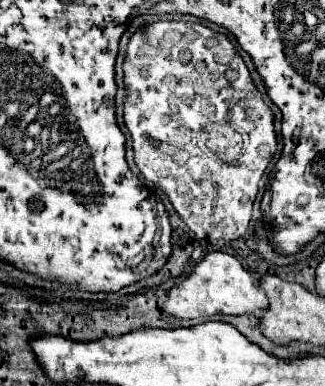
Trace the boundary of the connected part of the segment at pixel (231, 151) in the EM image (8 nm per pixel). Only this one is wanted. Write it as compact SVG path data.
M157 20L141 26L129 40L125 72L125 126L133 140L135 164L145 180L159 186L179 218L197 238L235 240L247 232L259 180L277 150L273 112L225 34L199 22Z

